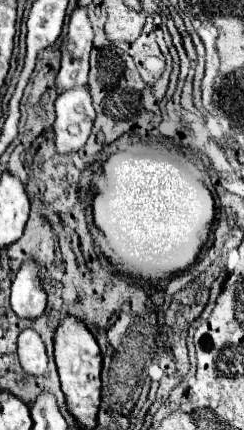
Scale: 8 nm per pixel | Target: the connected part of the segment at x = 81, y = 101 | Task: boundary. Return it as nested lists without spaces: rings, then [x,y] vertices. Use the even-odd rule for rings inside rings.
[[[87,86],[67,90],[55,100],[55,150],[59,154],[73,154],[81,150],[91,134],[95,110]]]

